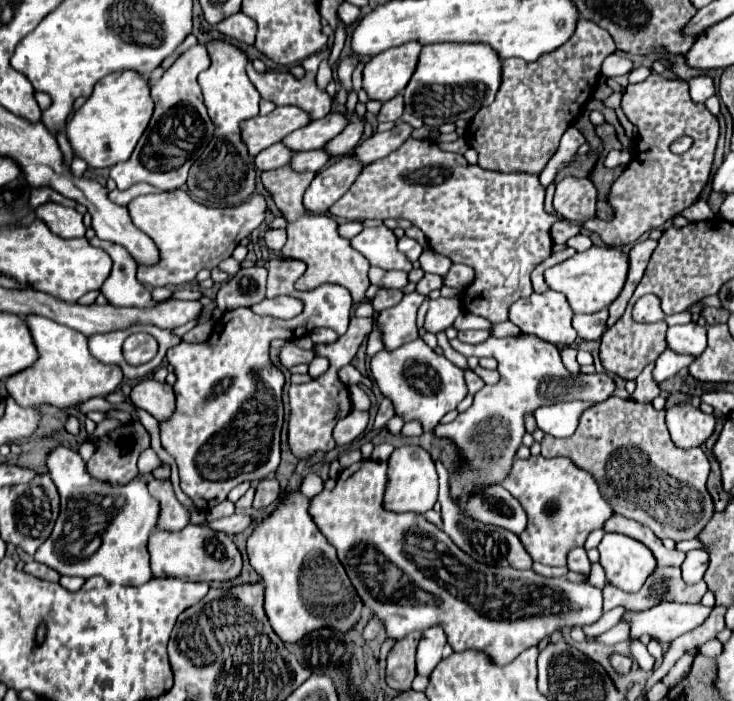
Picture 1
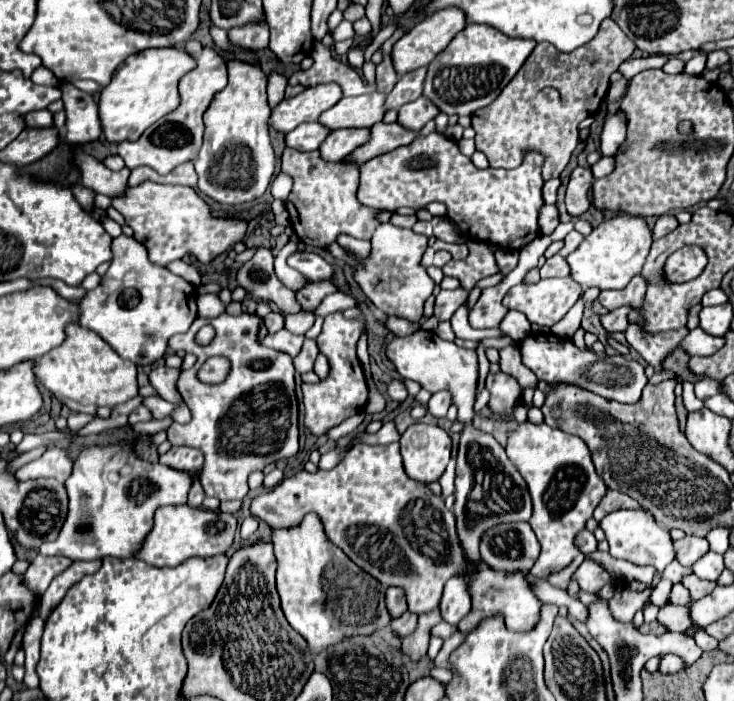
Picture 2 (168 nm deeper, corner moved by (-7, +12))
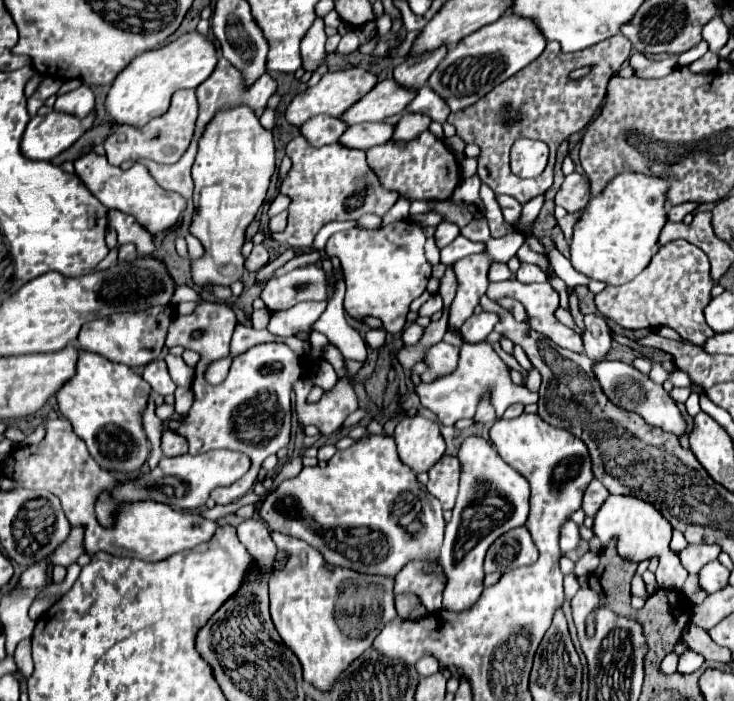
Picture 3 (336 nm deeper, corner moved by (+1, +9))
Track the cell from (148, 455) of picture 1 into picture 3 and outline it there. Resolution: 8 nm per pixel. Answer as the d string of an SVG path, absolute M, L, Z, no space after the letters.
M154 359L152 363L148 363L142 377L144 377L144 381L150 383L152 391L156 391L160 395L170 395L176 391L176 383L170 379L164 359Z

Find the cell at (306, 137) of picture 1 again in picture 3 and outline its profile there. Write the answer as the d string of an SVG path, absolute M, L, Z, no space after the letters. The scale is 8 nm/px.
M394 79L380 81L364 99L360 99L356 105L352 105L342 119L348 125L364 123L364 121L384 121L386 117L392 117L396 113L404 113L408 103L414 99L418 89L400 87Z

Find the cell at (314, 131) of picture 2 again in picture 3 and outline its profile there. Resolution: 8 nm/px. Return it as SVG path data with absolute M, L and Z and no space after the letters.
M318 115L314 119L308 119L300 127L302 135L316 147L336 143L346 129L348 125L340 117L332 117L332 115Z

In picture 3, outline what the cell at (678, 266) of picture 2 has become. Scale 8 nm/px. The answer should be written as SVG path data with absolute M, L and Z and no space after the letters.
M670 241L660 247L652 257L652 263L630 283L618 287L606 287L596 295L596 307L604 317L614 319L626 329L658 329L670 327L684 341L702 347L714 331L704 319L704 307L710 303L710 291L714 281L710 279L710 263L706 255L688 241Z

